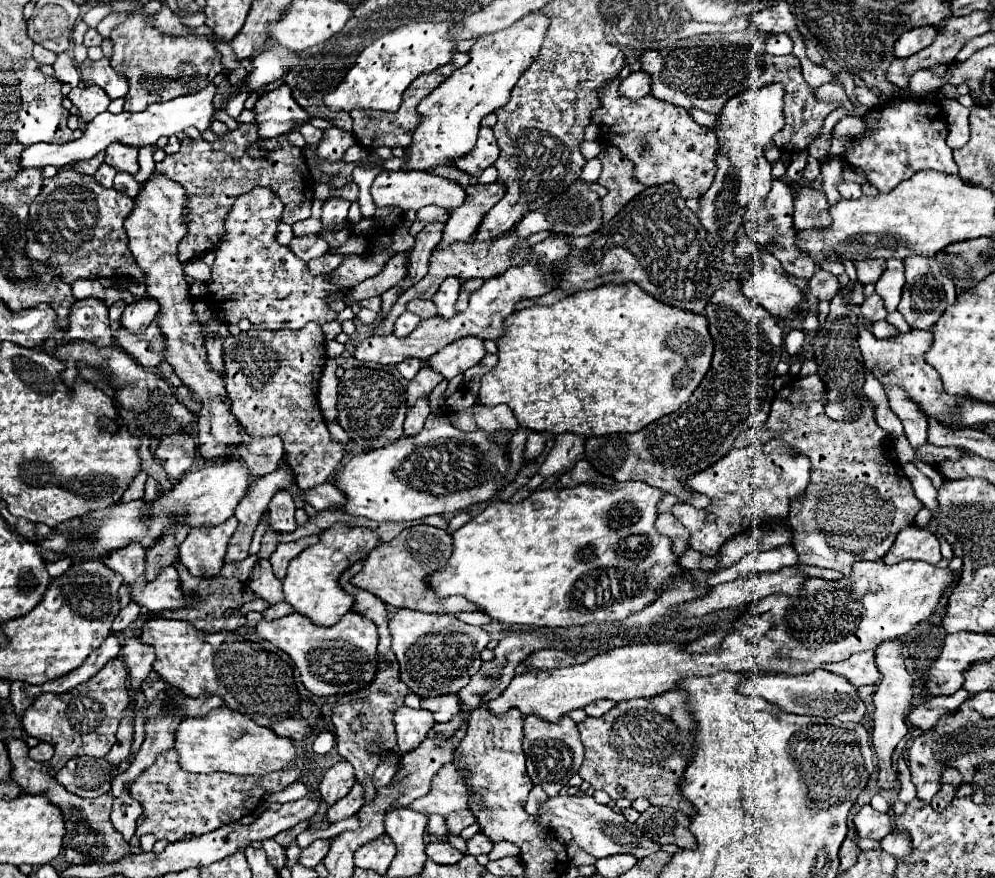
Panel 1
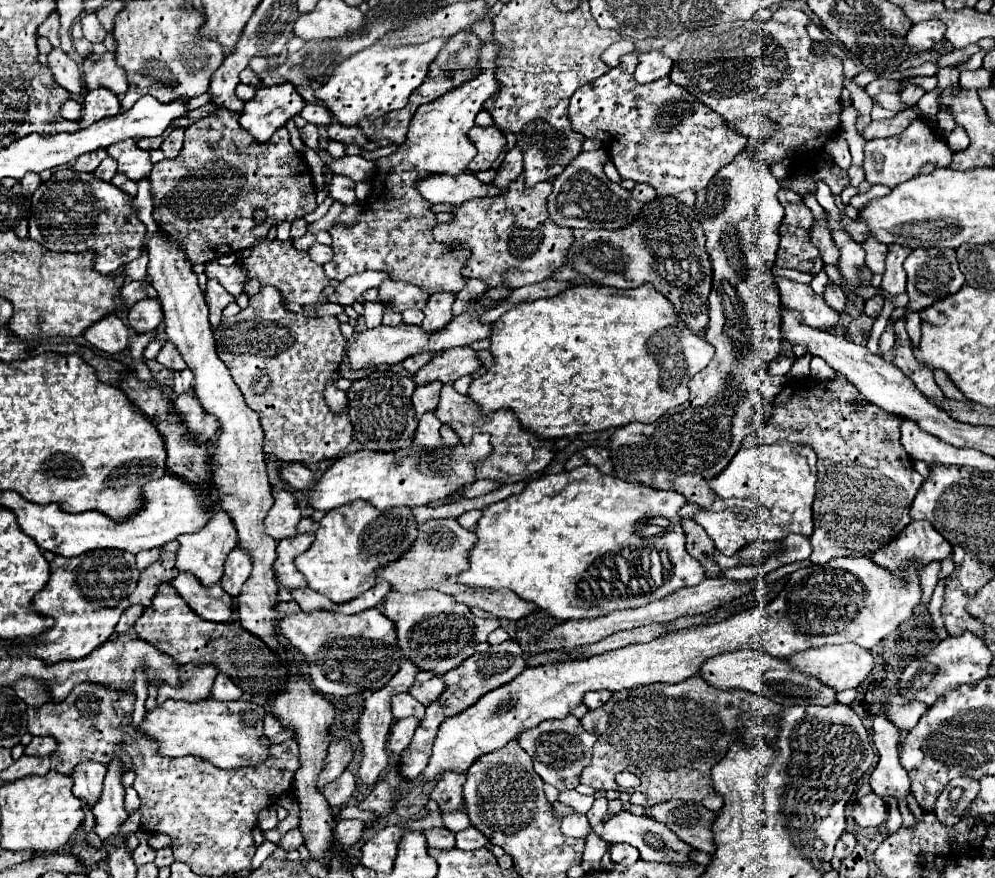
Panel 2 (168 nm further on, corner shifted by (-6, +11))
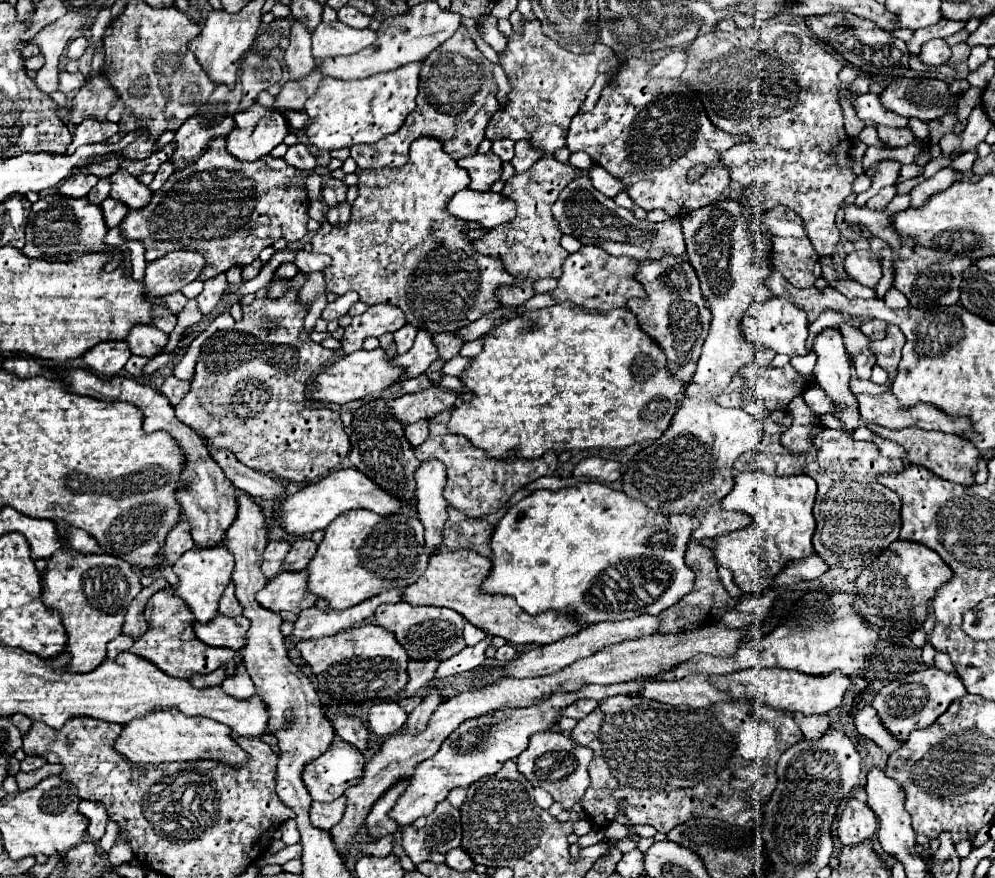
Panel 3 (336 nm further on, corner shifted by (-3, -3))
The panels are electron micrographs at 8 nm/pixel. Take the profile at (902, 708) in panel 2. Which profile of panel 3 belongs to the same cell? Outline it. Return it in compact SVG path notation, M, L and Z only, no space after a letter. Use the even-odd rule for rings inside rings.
M864 706L856 716L854 716L854 724L860 736L870 738L872 742L876 742L884 752L892 754L902 746L902 740L890 736L890 732L886 732L886 728L882 728L882 720L878 720L878 714L874 712L872 706Z

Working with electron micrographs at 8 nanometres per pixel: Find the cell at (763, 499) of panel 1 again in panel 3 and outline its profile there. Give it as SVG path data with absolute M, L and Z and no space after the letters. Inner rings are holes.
M740 472L734 480L734 488L722 500L724 510L748 512L752 522L728 534L716 538L714 558L720 566L732 570L740 590L748 594L762 594L772 586L772 578L790 560L806 558L814 554L812 534L816 528L812 516L812 504L816 498L816 482L806 476L770 476L764 472Z

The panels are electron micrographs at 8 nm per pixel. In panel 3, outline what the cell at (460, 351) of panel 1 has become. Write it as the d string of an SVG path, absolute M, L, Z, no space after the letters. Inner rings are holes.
M430 386L418 394L404 394L396 400L392 400L388 406L392 408L394 416L398 416L400 422L412 424L420 418L432 418L438 412L452 408L454 400L458 398L458 392L446 390L442 386Z

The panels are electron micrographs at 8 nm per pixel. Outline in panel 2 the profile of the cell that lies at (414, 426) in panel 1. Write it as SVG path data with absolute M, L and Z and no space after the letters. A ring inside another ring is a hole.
M423 414L423 418L419 420L419 428L415 432L415 444L419 444L421 448L429 450L429 452L437 452L441 448L441 434L439 434L441 422L437 422L435 414Z

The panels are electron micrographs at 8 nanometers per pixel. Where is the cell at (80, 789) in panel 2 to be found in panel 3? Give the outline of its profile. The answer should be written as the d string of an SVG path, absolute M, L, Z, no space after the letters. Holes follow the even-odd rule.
M82 800L80 806L78 806L78 812L84 814L90 824L88 824L88 834L92 836L92 840L100 840L102 834L104 834L104 828L106 828L106 822L108 822L108 814L106 814L106 808L94 800Z

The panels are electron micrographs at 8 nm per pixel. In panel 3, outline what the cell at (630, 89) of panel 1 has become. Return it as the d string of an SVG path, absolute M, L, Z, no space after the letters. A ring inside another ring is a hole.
M676 50L666 54L658 64L654 64L648 72L650 78L678 78L686 68L684 50Z

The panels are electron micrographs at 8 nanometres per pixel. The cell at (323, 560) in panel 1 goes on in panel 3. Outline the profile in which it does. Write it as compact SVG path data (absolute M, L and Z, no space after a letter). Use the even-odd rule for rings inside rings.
M410 506L404 508L404 516L394 514L392 518L382 518L370 510L350 510L338 516L324 534L324 540L318 544L316 556L308 564L308 588L314 596L328 602L332 610L352 608L372 596L378 596L392 588L404 588L414 584L424 572L428 562L428 552L424 546L424 526L416 516L416 510Z

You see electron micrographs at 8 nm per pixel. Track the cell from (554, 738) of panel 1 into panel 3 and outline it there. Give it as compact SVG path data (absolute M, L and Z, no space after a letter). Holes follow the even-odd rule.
M538 732L530 738L528 748L518 756L518 770L534 788L544 788L546 792L552 794L554 802L560 802L566 810L570 810L572 804L576 804L584 796L590 784L588 764L592 756L594 754L590 752L590 748L574 744L574 740L568 734Z

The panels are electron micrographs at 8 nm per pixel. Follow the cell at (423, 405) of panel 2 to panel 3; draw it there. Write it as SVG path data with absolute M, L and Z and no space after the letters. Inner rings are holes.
M418 420L418 422L414 422L414 424L410 424L410 426L406 426L406 438L410 440L410 444L412 446L418 446L418 444L422 444L424 440L426 440L426 432L428 432L428 420Z

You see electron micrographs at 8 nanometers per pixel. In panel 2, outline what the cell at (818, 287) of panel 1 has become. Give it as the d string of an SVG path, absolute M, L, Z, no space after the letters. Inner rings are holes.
M829 282L827 286L825 286L825 294L823 294L823 298L825 298L825 302L835 310L835 312L845 312L845 306L847 306L847 296L845 296L845 292L839 288L839 286L835 286L833 282Z

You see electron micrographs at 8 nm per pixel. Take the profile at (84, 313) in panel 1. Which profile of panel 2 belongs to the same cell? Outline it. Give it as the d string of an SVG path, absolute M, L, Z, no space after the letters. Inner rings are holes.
M105 316L103 320L95 322L89 330L83 334L95 348L107 352L107 354L117 354L127 348L129 342L129 332L127 326L115 316Z

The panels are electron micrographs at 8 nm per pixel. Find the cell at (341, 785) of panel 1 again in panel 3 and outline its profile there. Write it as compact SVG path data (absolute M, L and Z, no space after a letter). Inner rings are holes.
M340 796L340 798L336 798L334 802L328 802L328 804L312 802L310 822L312 822L316 828L332 830L332 828L340 822L340 818L344 816L344 810L346 810L346 796Z

